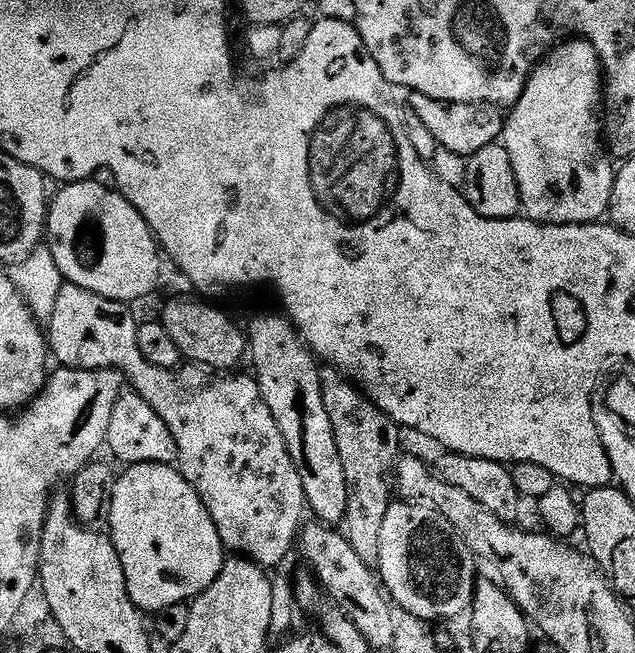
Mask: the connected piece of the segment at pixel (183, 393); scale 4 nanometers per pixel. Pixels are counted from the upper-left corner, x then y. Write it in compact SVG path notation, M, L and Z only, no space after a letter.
M65 283L58 294L58 302L54 302L52 319L46 324L46 343L55 363L65 368L115 370L121 373L131 391L146 398L158 418L166 422L170 434L174 434L180 473L186 482L190 482L198 498L202 498L210 518L214 518L214 526L225 549L272 570L287 558L288 551L292 552L297 543L306 520L306 501L302 478L298 478L298 470L294 470L282 430L278 430L278 422L274 422L274 414L270 414L270 406L266 406L260 387L251 375L235 380L232 374L213 375L199 366L181 366L175 371L154 366L138 346L140 329L138 319L131 310L127 303L111 301L90 290Z

